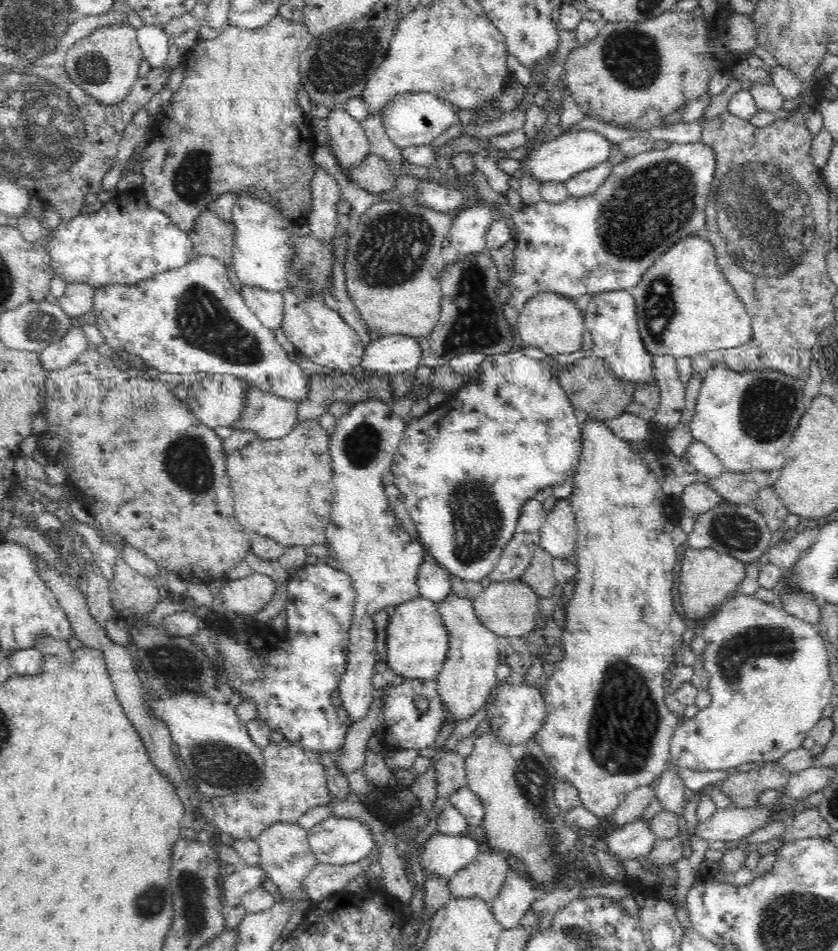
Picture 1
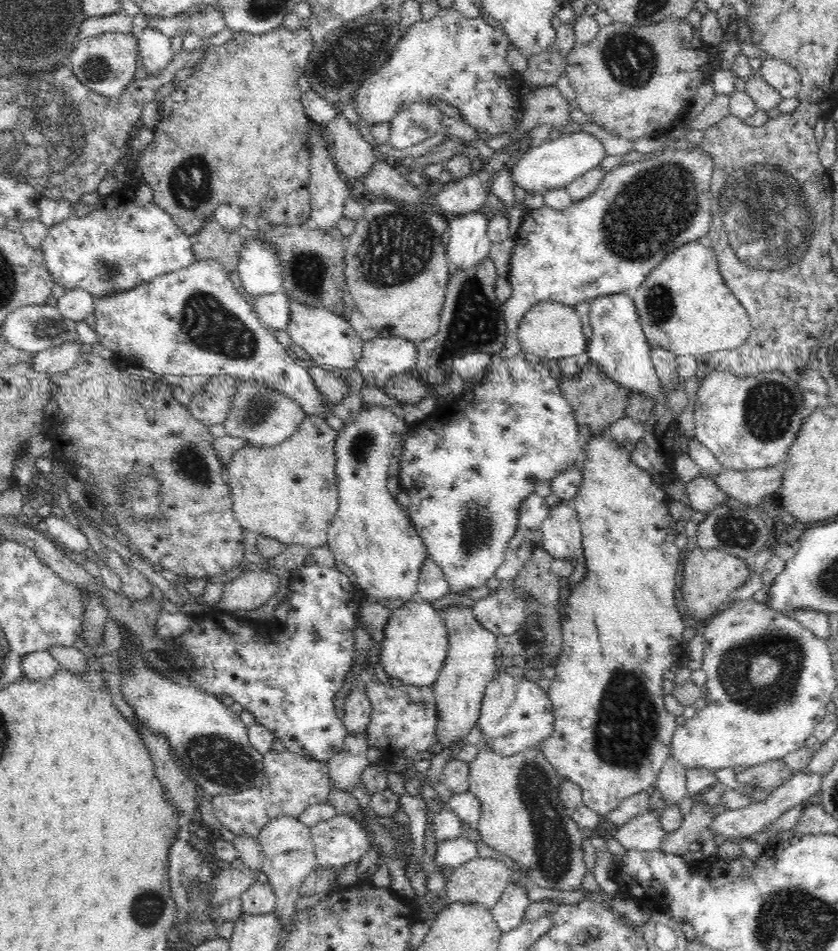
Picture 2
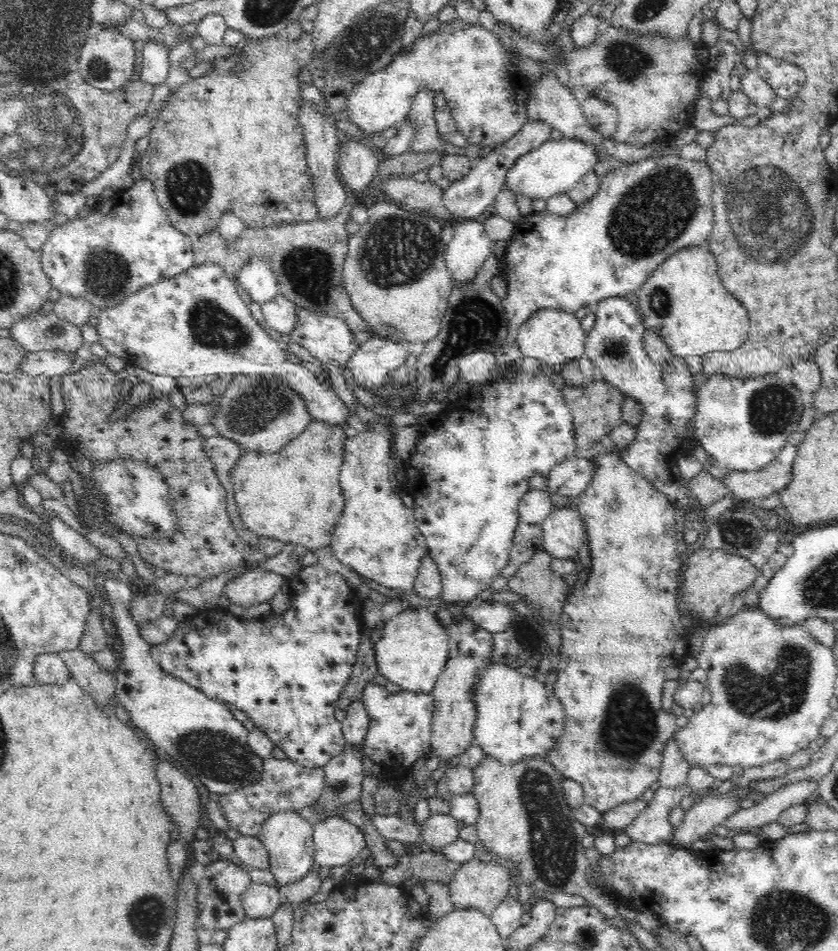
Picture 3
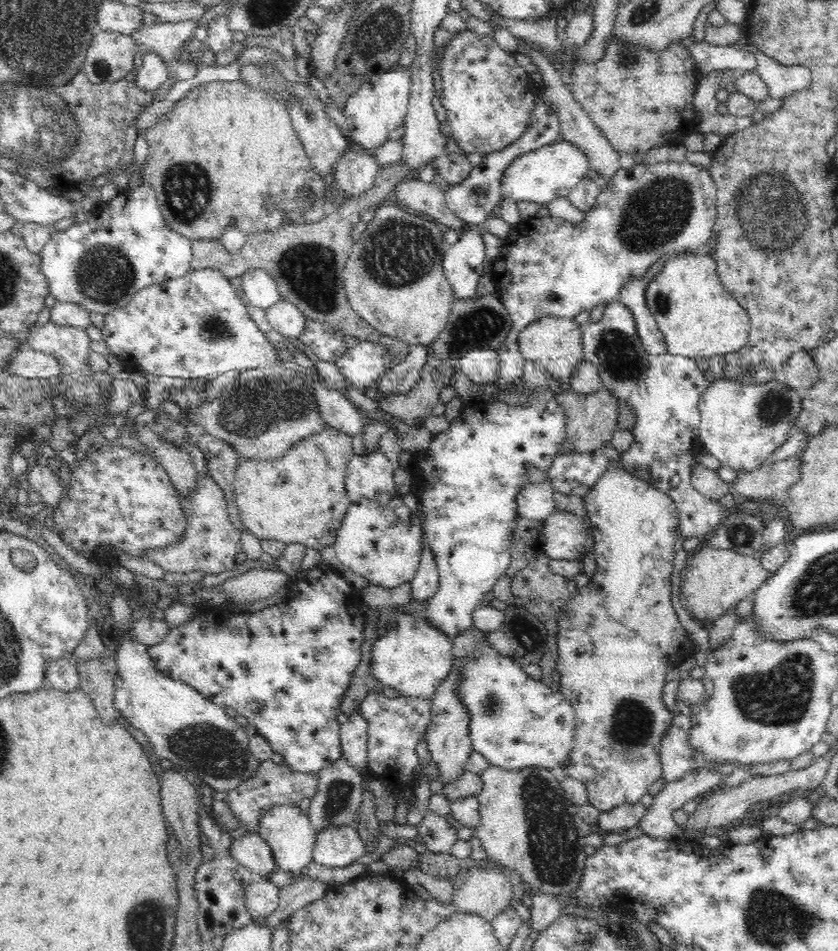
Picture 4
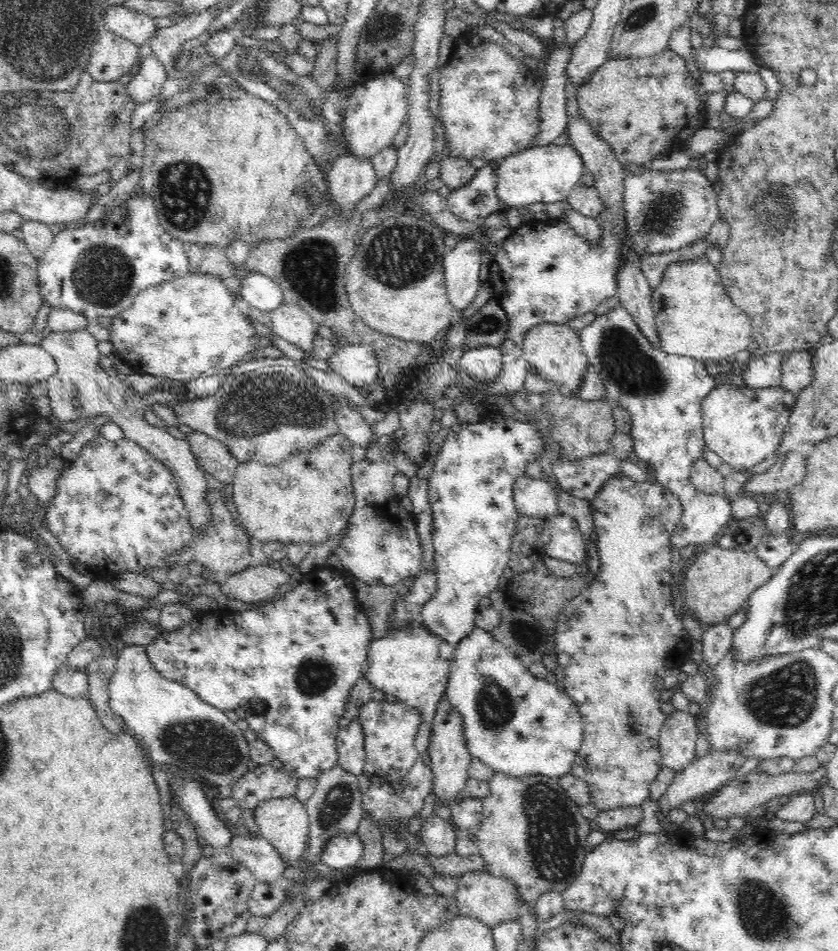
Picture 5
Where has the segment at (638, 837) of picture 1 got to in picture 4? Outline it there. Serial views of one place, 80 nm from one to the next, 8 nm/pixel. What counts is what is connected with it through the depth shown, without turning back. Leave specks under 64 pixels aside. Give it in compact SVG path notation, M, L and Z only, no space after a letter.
M708 762L714 764L712 770L694 767L686 774L682 776L680 780L674 780L674 782L666 783L660 792L653 796L653 802L649 808L646 809L644 816L639 820L638 828L642 830L643 834L650 838L663 838L668 842L670 840L678 840L682 838L681 827L673 819L673 812L686 804L688 800L692 800L695 796L708 792L708 790L716 790L719 784L724 780L723 777L715 773L716 764L720 762Z

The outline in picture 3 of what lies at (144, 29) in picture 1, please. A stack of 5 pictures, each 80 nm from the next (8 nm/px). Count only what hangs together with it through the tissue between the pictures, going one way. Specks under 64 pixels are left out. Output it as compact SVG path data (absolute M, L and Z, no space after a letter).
M145 42L139 47L143 56L140 79L152 85L166 82L171 48L167 48L162 42Z

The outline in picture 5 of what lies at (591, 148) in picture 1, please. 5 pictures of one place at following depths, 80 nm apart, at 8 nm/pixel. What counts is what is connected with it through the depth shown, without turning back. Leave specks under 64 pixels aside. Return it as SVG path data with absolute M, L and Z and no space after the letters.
M571 143L549 144L528 148L500 161L496 170L496 190L502 207L528 206L535 202L552 204L566 201L569 194L579 185L585 171L582 155Z

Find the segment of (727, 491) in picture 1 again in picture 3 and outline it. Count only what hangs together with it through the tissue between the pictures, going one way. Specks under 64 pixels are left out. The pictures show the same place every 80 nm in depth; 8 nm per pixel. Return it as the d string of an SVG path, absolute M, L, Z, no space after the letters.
M777 461L754 471L729 470L727 476L722 478L722 483L737 497L737 500L756 504L771 494L786 489L791 481L792 468L786 468Z

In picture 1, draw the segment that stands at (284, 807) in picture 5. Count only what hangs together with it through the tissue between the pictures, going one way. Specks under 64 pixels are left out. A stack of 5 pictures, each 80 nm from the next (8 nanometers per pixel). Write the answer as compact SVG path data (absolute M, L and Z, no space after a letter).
M278 822L266 828L257 836L259 846L259 866L268 873L268 878L278 887L280 901L293 897L303 886L306 875L314 868L317 858L308 842L308 830L291 822Z

